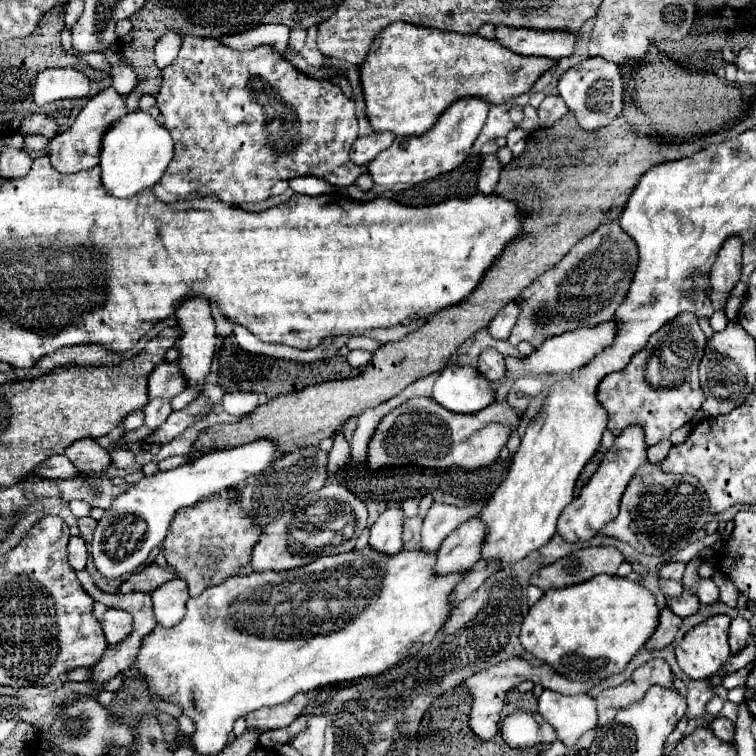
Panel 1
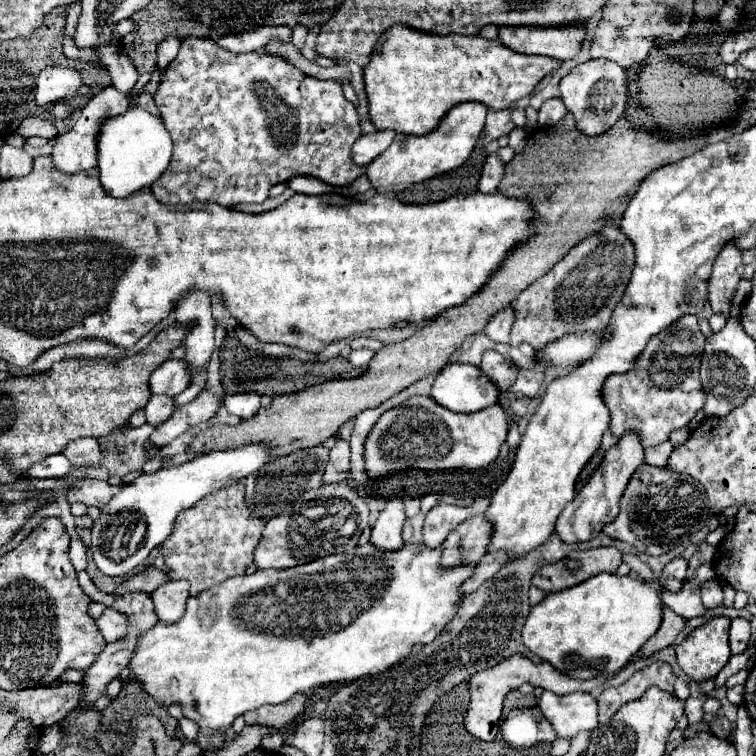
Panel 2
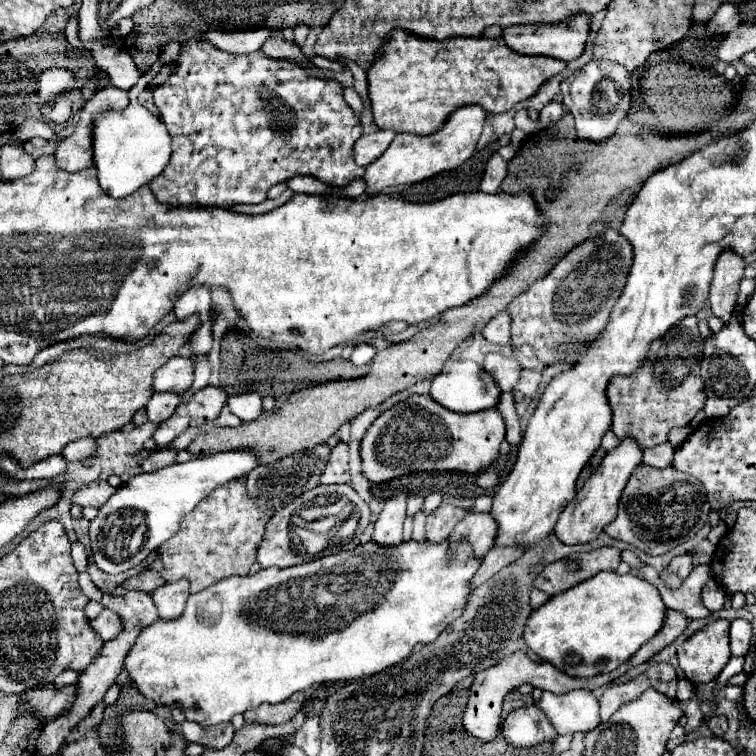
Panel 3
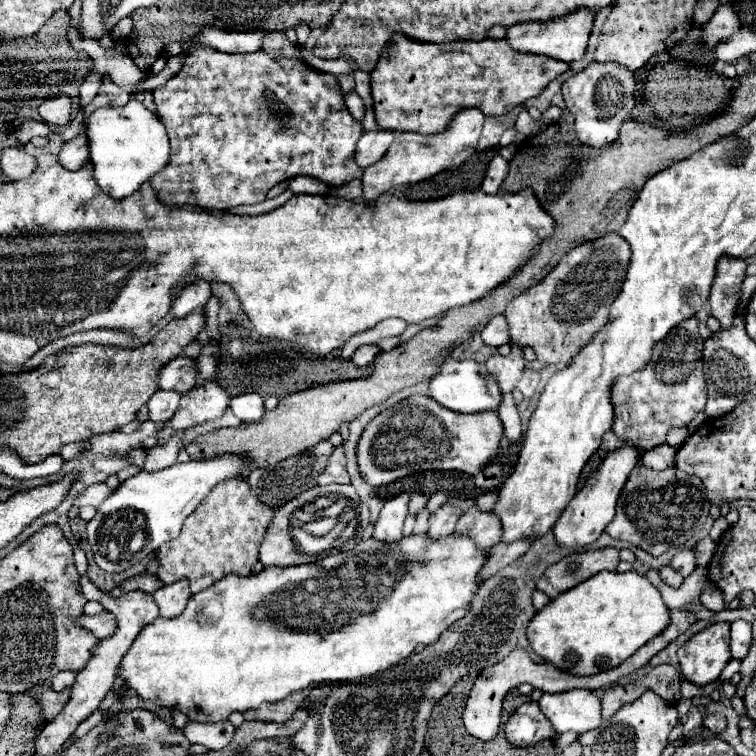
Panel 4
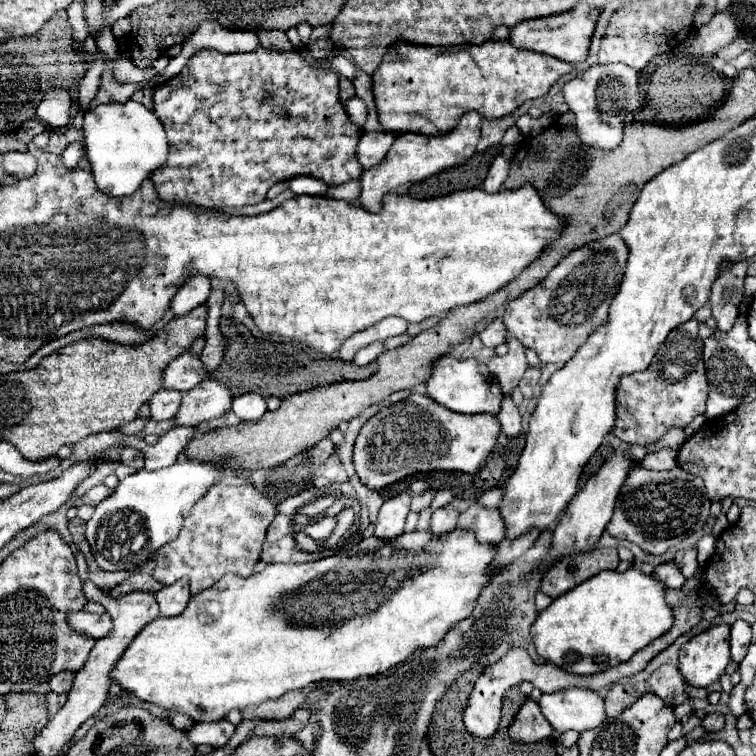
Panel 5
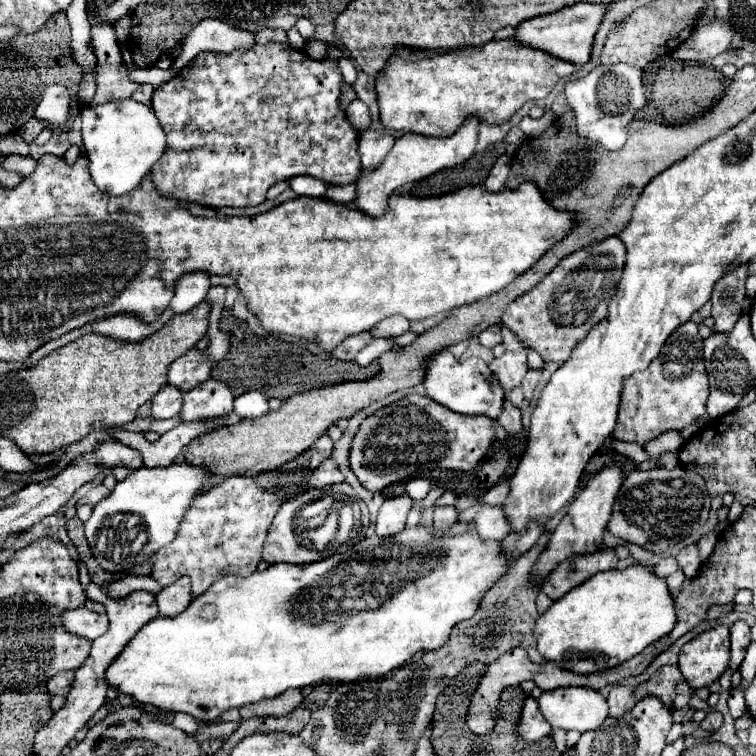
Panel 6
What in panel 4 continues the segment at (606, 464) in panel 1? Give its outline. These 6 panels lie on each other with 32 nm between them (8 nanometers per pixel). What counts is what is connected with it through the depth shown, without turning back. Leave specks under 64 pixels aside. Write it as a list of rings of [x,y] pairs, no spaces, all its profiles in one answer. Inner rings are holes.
[[[626,444],[624,448],[610,452],[606,456],[602,466],[586,480],[584,488],[570,500],[570,504],[562,512],[560,520],[556,522],[554,540],[560,548],[570,548],[570,550],[576,550],[576,546],[588,548],[590,544],[594,544],[600,538],[602,530],[606,528],[606,524],[612,520],[612,516],[616,512],[616,500],[620,496],[620,490],[624,488],[632,468],[638,466],[638,462],[640,462],[640,458],[632,444]]]

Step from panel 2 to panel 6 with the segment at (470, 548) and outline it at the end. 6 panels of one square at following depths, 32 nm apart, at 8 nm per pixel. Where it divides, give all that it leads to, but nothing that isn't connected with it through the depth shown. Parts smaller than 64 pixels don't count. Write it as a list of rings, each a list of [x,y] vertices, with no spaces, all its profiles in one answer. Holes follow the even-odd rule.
[[[476,502],[468,510],[462,510],[458,520],[464,524],[468,520],[474,520],[474,524],[480,532],[480,538],[484,538],[484,540],[488,540],[488,538],[504,540],[512,530],[510,522],[504,514],[504,508],[502,506],[488,506],[484,502]]]

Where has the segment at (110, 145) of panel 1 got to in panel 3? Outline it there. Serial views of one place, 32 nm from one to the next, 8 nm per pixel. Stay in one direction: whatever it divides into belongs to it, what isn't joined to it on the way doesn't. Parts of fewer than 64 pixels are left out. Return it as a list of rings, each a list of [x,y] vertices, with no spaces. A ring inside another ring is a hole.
[[[157,60],[148,72],[144,73],[138,82],[128,91],[129,104],[122,112],[100,112],[94,116],[92,122],[92,154],[94,154],[94,166],[98,170],[98,182],[102,186],[102,190],[106,194],[110,194],[112,198],[126,198],[132,192],[136,192],[140,186],[148,184],[150,180],[154,180],[168,164],[170,160],[170,136],[162,124],[162,120],[158,116],[154,116],[152,112],[148,112],[140,102],[138,96],[147,87],[148,82],[154,78],[163,67],[162,63]]]

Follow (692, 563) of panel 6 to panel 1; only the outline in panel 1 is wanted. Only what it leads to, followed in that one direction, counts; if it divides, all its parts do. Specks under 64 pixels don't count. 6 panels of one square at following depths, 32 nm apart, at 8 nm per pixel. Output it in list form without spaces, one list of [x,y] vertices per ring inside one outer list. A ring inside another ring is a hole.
[[[670,562],[670,564],[662,566],[660,576],[662,576],[662,578],[670,578],[670,580],[682,580],[684,568],[686,568],[684,562]]]

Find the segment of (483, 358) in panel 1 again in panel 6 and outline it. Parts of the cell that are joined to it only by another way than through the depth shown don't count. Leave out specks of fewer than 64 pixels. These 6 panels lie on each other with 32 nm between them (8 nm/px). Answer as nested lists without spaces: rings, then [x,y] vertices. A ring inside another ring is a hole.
[[[502,324],[502,344],[506,351],[500,358],[494,358],[490,364],[492,374],[500,380],[504,392],[510,392],[512,388],[520,386],[524,374],[528,372],[526,364],[526,348],[520,344],[520,340]]]

